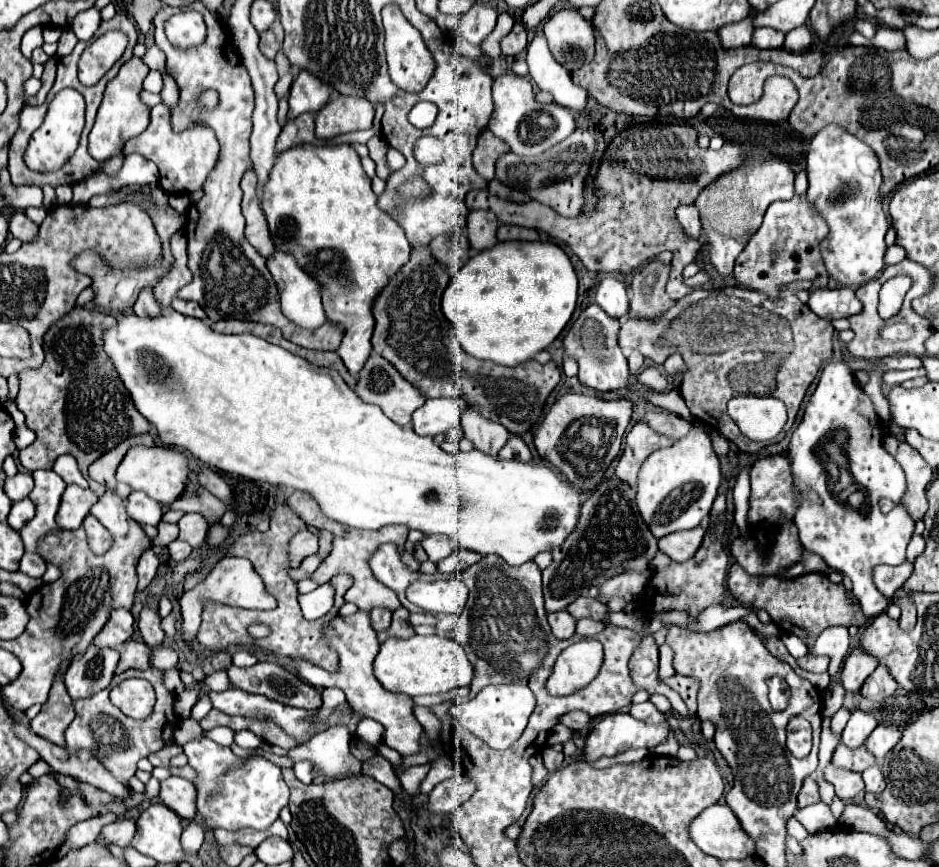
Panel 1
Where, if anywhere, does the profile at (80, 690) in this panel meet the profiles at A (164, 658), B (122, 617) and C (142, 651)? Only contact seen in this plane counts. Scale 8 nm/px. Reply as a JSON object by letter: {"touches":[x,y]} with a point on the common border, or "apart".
{"A":"apart","B":{"touches":[104,647]},"C":{"touches":[117,661]}}

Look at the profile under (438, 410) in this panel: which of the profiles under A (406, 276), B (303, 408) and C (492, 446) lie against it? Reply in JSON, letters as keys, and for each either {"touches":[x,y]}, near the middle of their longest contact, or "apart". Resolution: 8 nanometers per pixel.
{"A":{"touches":[449,397]},"B":{"touches":[420,434]},"C":{"touches":[462,415]}}

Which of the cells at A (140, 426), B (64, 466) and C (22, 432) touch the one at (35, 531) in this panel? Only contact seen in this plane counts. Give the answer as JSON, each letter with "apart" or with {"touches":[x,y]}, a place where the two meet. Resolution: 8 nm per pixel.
{"A":{"touches":[41,469]},"B":{"touches":[60,476]},"C":"apart"}

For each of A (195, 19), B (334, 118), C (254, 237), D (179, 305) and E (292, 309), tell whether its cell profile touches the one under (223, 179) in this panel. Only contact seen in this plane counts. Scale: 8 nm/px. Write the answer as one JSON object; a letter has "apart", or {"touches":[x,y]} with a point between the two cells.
{"A":{"touches":[180,12]},"B":"apart","C":{"touches":[244,217]},"D":{"touches":[197,304]},"E":{"touches":[279,304]}}

